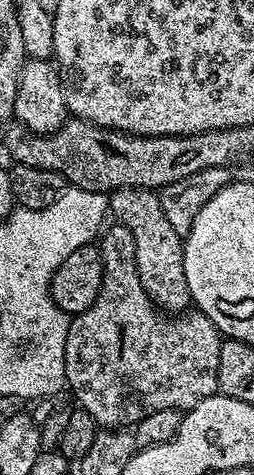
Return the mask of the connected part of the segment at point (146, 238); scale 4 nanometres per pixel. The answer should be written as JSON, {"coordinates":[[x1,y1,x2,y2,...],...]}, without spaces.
{"coordinates":[[117,189,110,194,109,209,118,224,129,227,135,240,135,262,141,287,147,297,160,310,178,315,192,304,191,292,185,283,183,266,184,238,165,219,161,211,159,194,153,189]]}

